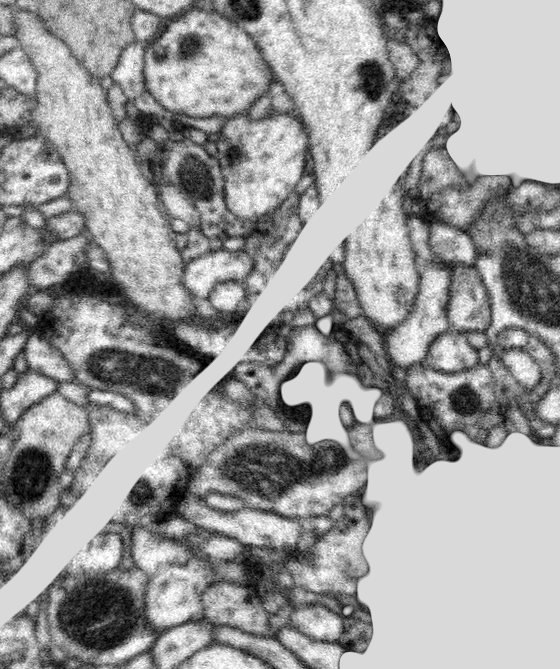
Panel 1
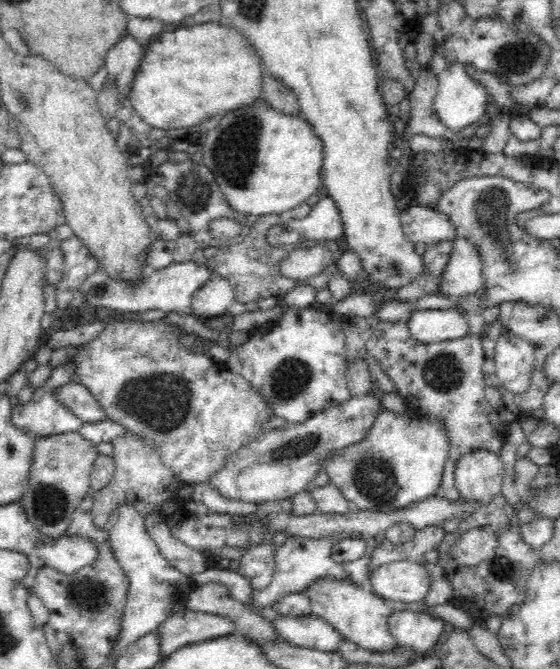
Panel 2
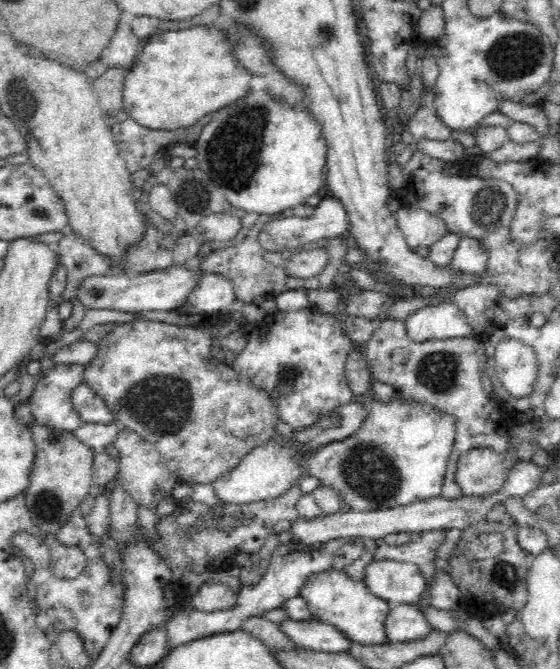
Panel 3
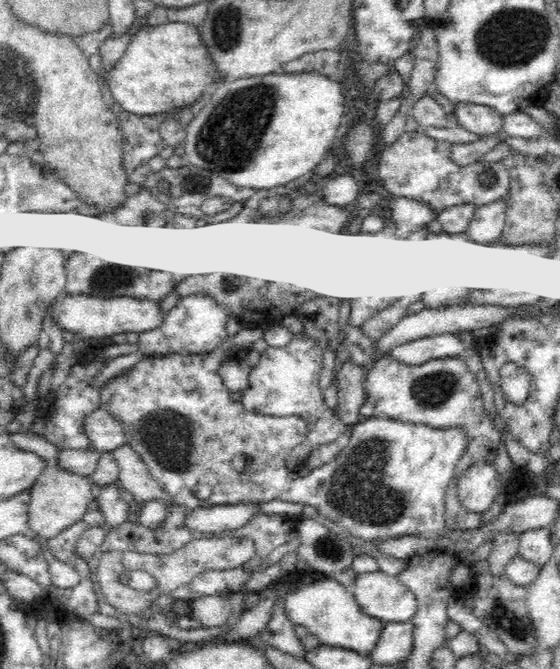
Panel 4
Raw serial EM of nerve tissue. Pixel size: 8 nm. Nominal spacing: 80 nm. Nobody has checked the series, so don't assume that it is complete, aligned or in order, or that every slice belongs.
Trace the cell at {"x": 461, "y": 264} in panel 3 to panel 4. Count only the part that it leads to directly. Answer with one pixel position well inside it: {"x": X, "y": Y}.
{"x": 487, "y": 225}

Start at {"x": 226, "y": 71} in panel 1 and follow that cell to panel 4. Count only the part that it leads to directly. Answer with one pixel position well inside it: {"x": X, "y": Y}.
{"x": 167, "y": 66}

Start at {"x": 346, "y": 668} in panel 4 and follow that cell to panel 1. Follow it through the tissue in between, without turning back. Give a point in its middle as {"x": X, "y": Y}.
{"x": 328, "y": 659}

